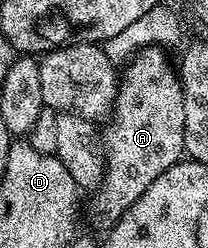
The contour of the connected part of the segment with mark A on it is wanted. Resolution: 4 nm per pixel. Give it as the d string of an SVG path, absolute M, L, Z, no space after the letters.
M145 46L133 56L133 61L120 73L117 85L117 98L113 104L111 119L103 128L103 147L105 149L105 176L101 185L92 193L93 201L89 204L89 220L97 228L108 230L116 224L118 218L129 209L173 164L185 156L183 142L183 90L178 69L165 57L164 47Z

